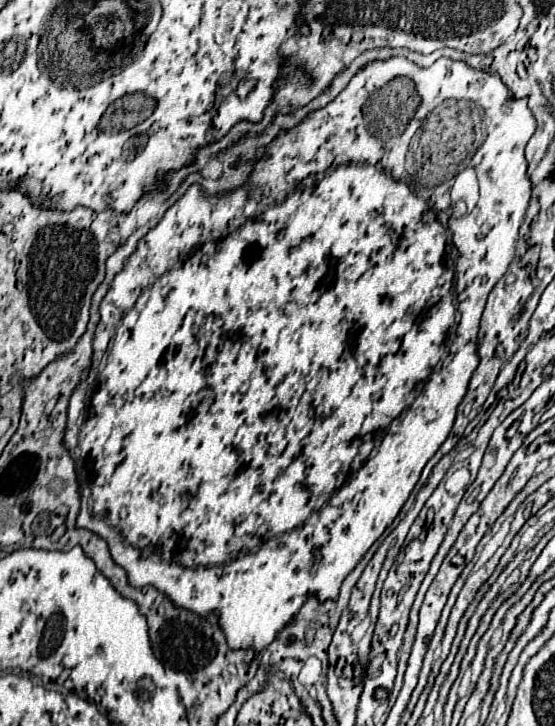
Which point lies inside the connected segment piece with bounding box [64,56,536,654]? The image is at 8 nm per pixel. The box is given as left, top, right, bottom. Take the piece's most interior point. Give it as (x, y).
(251, 390)

